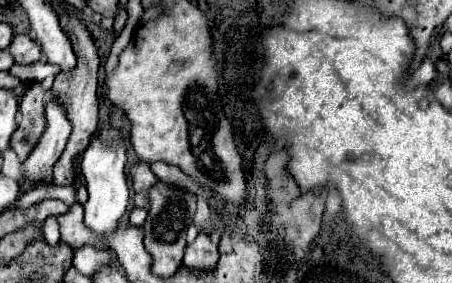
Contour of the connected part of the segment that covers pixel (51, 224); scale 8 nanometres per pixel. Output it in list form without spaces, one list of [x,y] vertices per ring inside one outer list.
[[[51,216],[46,219],[44,224],[43,235],[47,243],[55,245],[59,242],[59,225],[57,223],[56,216]]]

